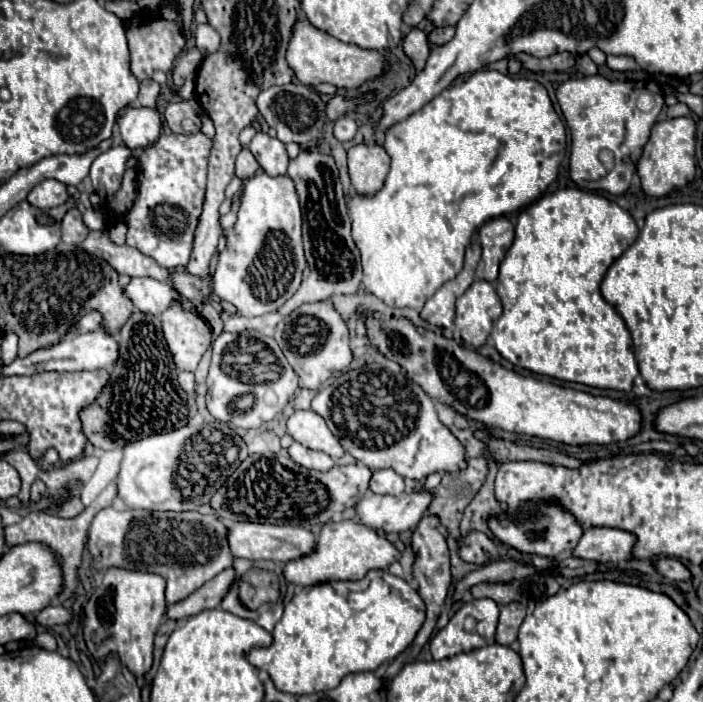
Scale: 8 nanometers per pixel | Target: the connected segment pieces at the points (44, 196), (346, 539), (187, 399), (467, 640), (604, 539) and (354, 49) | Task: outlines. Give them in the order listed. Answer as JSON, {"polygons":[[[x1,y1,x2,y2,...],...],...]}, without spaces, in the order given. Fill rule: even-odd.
{"polygons":[[[44,180,40,184,36,184,30,194,26,196,26,202,32,204,34,208,54,208,60,206,68,200,68,192,66,186,58,180]],[[358,520,330,522,322,526,320,536,316,538,316,548,310,554,284,564,284,578,294,586,312,586,330,580,360,580,368,570,384,570,398,558,398,550,382,534,360,524]],[[136,310,122,326,118,344,120,358,110,370,110,384,90,408,82,410,82,428,88,442,102,450,124,448,126,444,146,436,178,430,196,414,194,396,186,394,176,380,176,364,170,356,160,320,156,316]],[[490,598,470,600,470,602,462,604,454,612,450,622,430,640,430,652,432,652,434,660,442,660,442,658,448,658,448,656,454,656,454,654,460,654,460,652,470,652,470,650,488,646,494,640,494,634,496,634,498,614,500,614,500,608]],[[588,528,576,544,574,556,620,566,632,558,630,548,634,548,634,536,628,532,618,528]],[[306,18,296,20,292,28,292,38,286,52,286,62,294,70,294,76,298,82,306,86,316,86,320,82,328,82,336,88,352,90,358,88,364,80,376,78,384,72,384,58,376,50,364,50,356,44,340,42,338,38,330,36,328,32,322,32,314,28]]]}

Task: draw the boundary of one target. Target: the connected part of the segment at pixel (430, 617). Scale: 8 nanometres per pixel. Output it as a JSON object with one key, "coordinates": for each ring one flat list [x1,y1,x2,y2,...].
{"coordinates":[[430,514,430,516,424,516,420,520,420,524,416,526,414,534,412,534,412,552,414,552,414,564,412,564,412,574,418,582,418,592,426,604,426,622,424,626,420,628,416,640,430,640,430,634,436,626,436,620,440,616,440,610,444,606,444,600,446,600,446,592,448,592,448,586,452,582,452,574,450,574,450,552,448,552,448,544,446,544,446,538,438,532,438,526,440,526,440,518]]}

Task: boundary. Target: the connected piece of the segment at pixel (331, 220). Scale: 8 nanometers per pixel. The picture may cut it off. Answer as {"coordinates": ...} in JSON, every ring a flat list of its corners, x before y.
{"coordinates":[[302,150,296,158,290,160,288,176,296,182,296,192,302,204,302,234,310,278,302,282,294,298,290,298,282,308,278,308,282,316,288,316,304,302,326,300,334,294,354,294,362,282,360,252,350,236,350,216,344,206,344,192,334,158,318,150]]}

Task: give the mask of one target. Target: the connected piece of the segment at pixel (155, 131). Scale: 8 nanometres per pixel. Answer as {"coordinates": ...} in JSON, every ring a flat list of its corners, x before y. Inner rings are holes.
{"coordinates":[[132,104,118,112,118,132,126,148,148,148,160,136,160,116,154,108]]}

